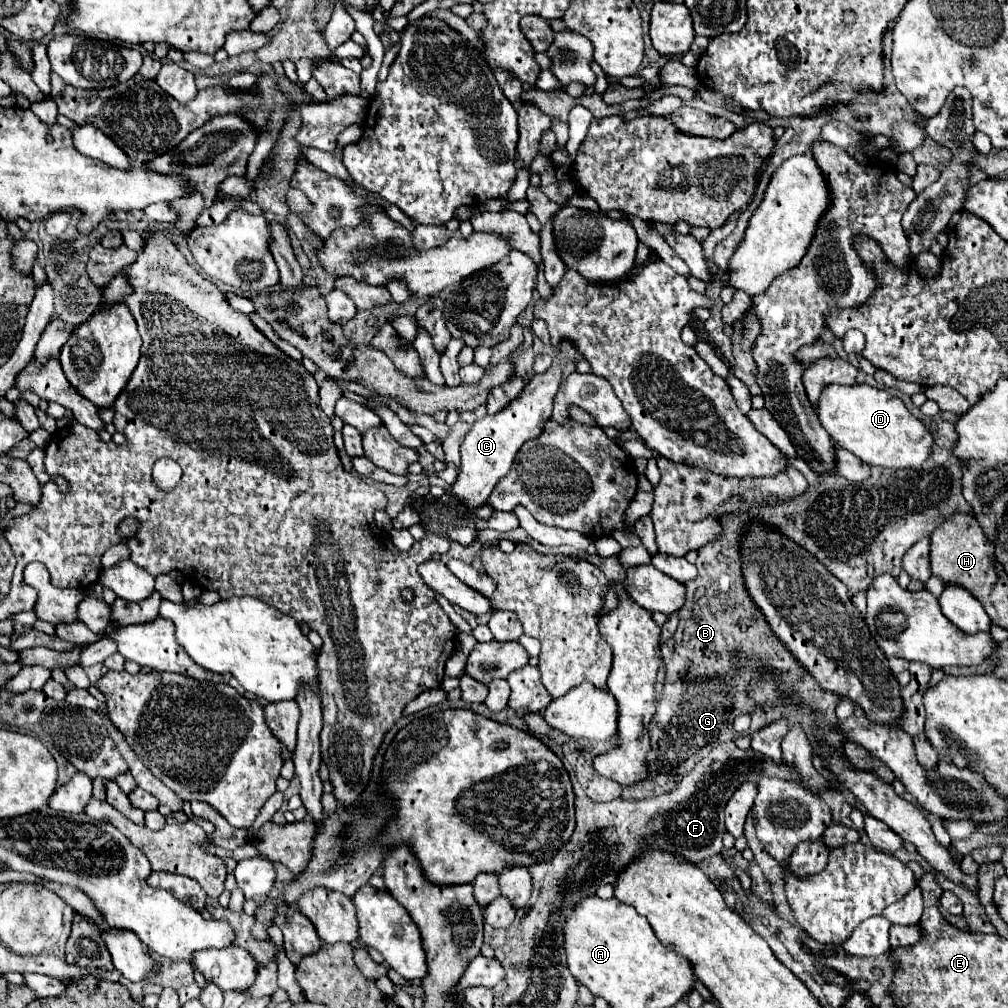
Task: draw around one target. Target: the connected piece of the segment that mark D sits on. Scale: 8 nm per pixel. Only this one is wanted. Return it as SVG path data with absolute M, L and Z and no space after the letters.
M826 386L826 390L820 396L818 402L818 418L824 426L824 430L832 436L832 440L842 446L844 450L858 456L862 462L870 466L882 466L882 468L918 468L926 462L926 458L932 454L934 438L930 430L924 426L922 420L912 416L904 402L886 390L878 390L872 386Z

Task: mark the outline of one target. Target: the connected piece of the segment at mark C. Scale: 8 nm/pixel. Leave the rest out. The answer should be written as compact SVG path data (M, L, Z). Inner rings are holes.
M562 340L556 346L556 356L552 366L544 372L544 374L536 374L528 386L522 390L520 398L510 402L510 406L504 412L498 412L494 416L484 416L482 420L474 422L470 432L466 434L462 446L460 446L460 454L462 454L462 466L458 472L456 482L452 484L450 494L470 512L478 510L480 506L486 504L488 496L492 494L498 478L506 476L516 452L520 450L520 446L530 440L536 438L542 432L542 426L546 424L546 420L550 420L552 414L552 400L558 392L560 386L560 376L562 376L562 368L566 364L576 364L578 360L582 360L582 354L578 354L578 350L574 350L574 342L572 340Z

